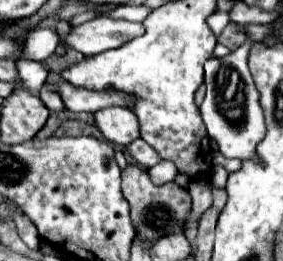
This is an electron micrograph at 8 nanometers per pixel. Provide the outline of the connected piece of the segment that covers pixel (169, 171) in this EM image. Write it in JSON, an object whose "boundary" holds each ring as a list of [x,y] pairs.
{"boundary":[[[162,161],[160,165],[156,165],[156,167],[150,169],[150,177],[152,177],[152,181],[154,181],[156,185],[168,183],[168,181],[172,181],[176,175],[178,175],[178,169],[174,167],[174,163],[168,163],[168,161]]]}

